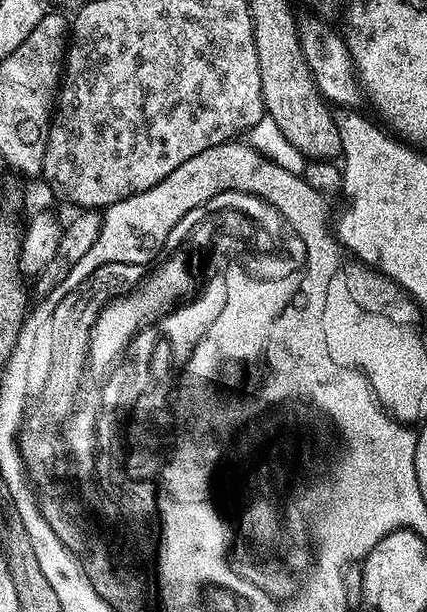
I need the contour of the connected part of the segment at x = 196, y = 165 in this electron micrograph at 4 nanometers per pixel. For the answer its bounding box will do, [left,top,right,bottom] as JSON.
[61,141,303,289]

